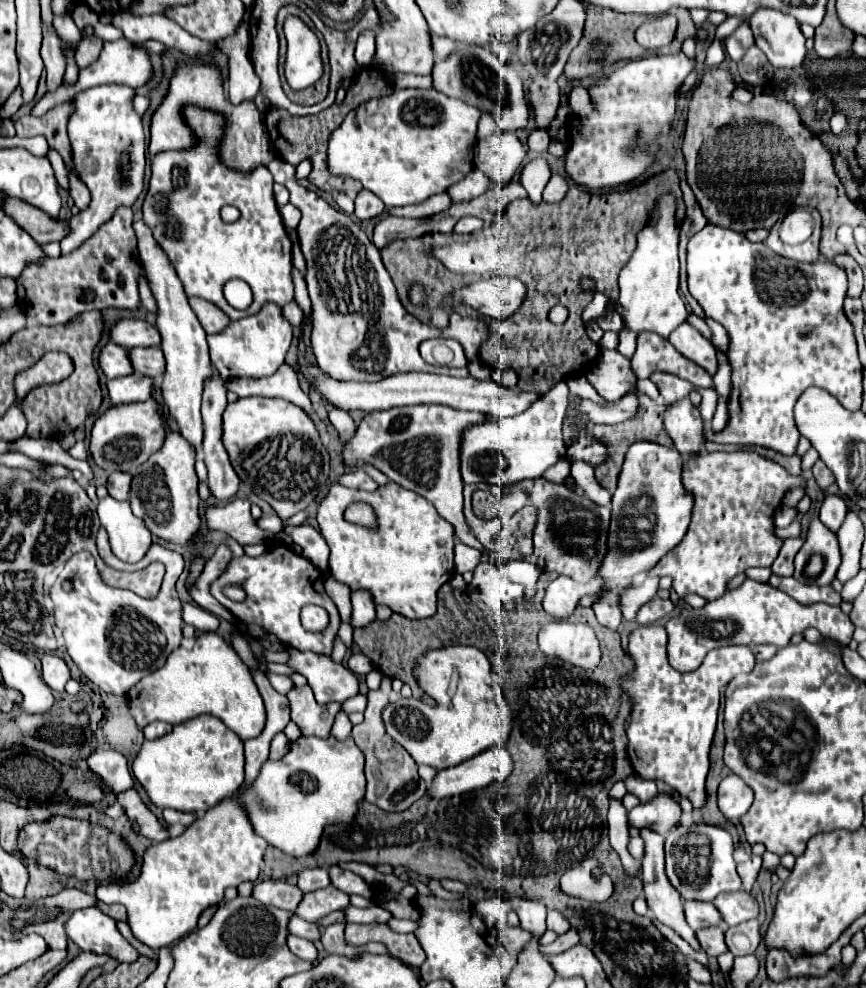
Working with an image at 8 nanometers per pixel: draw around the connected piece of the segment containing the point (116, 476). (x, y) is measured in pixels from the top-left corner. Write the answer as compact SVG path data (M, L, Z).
M114 472L110 474L108 482L106 482L106 488L108 488L108 494L116 500L128 500L128 490L130 490L130 480L132 476L126 474L126 472Z

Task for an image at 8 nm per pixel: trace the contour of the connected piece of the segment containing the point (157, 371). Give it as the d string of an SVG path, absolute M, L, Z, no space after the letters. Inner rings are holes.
M132 348L128 350L128 360L132 362L134 372L140 372L150 378L160 378L164 374L164 358L160 348Z

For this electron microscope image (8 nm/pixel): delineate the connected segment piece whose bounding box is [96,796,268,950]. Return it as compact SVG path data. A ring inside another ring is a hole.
M232 796L200 814L184 834L152 844L144 852L136 880L100 884L96 898L106 904L124 904L134 938L152 950L160 950L190 934L198 924L198 916L208 906L224 900L228 886L236 888L246 880L256 882L266 846L268 842L252 832L252 822L248 822L242 802Z

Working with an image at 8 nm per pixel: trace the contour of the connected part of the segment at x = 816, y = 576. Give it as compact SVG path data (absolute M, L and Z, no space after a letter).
M820 518L810 522L804 546L796 554L794 564L794 578L802 584L826 586L836 578L836 570L840 566L838 538L820 522Z

